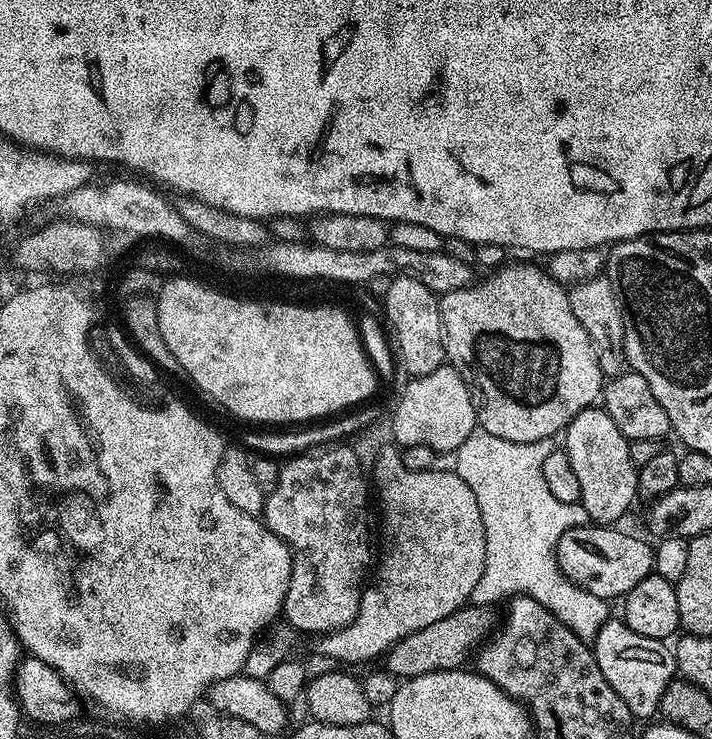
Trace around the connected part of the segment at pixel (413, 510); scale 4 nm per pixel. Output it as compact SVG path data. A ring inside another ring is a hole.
M395 447L392 448L381 450L380 457L376 460L376 484L374 480L375 491L376 488L380 491L380 508L384 511L384 536L388 539L388 549L385 550L384 557L380 560L380 569L376 572L376 584L369 583L360 593L360 605L356 617L345 628L339 628L337 632L327 633L323 638L317 639L320 640L316 644L317 650L332 660L376 660L379 656L381 659L388 649L394 646L394 642L406 638L406 634L410 634L414 630L422 630L422 626L430 626L430 622L438 622L438 618L446 618L459 608L465 607L471 601L474 586L478 586L478 578L482 578L486 558L486 534L482 526L482 514L478 510L478 498L474 498L474 490L470 490L470 486L466 486L466 482L462 482L462 478L452 470L448 470L448 472L406 470L402 466L400 452Z

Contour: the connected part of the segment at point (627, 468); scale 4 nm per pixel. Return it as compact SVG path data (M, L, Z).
M593 406L582 410L575 416L563 433L563 451L574 466L578 477L578 486L582 486L580 504L586 510L589 521L600 526L612 526L628 512L628 507L638 500L636 491L636 474L638 468L632 464L629 441L614 426L614 418L604 411L603 407Z

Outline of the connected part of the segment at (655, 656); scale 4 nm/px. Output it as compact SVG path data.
M609 618L605 622L602 630L596 635L594 651L598 670L602 670L606 682L610 682L610 686L614 686L614 694L618 694L618 698L622 698L622 702L626 702L626 706L630 706L633 717L640 718L640 716L652 715L655 717L660 710L662 694L666 694L666 686L670 686L670 682L677 679L678 676L675 651L663 640L634 634L634 630L630 630L630 626L620 618Z

